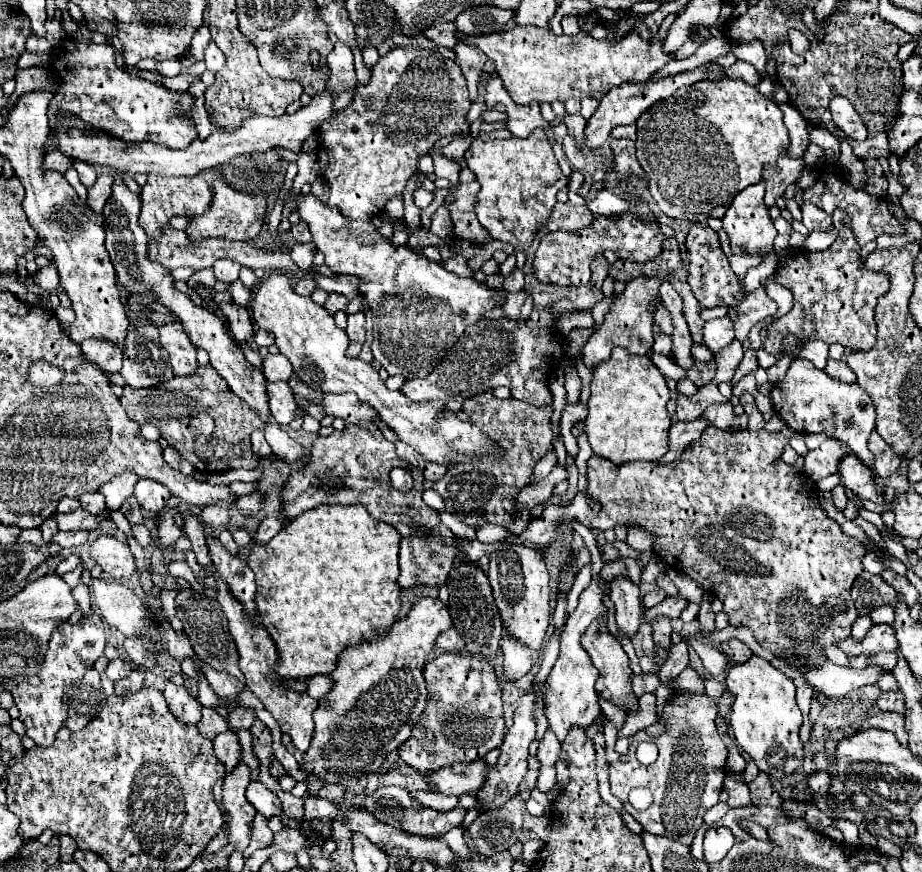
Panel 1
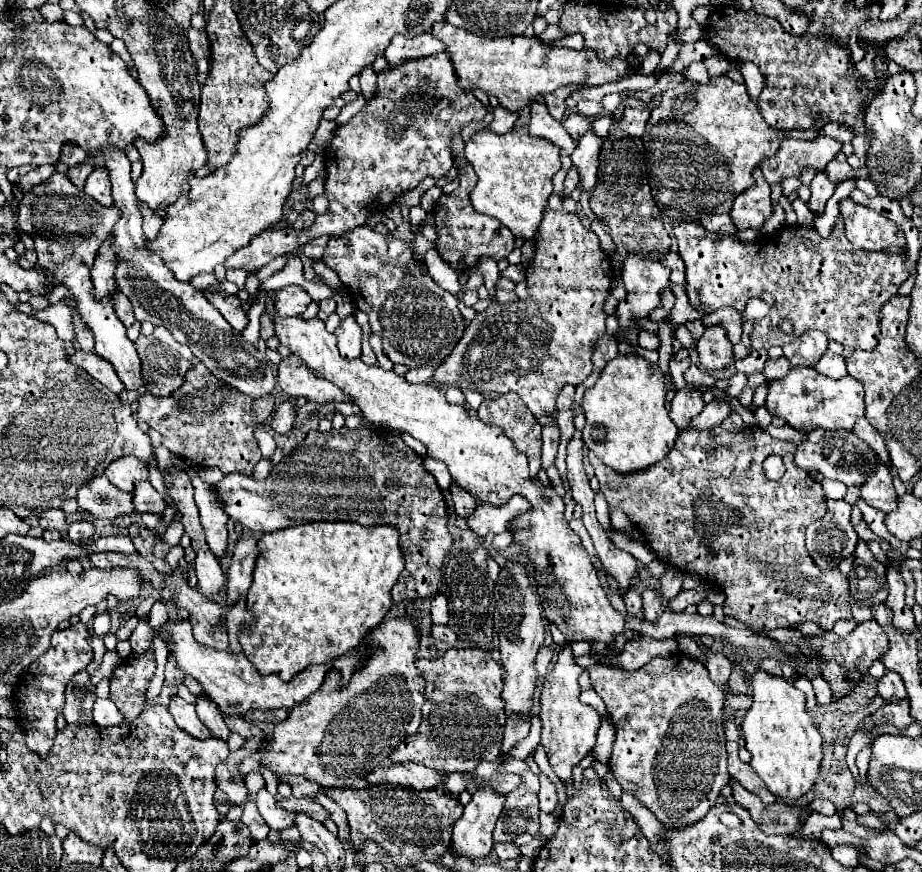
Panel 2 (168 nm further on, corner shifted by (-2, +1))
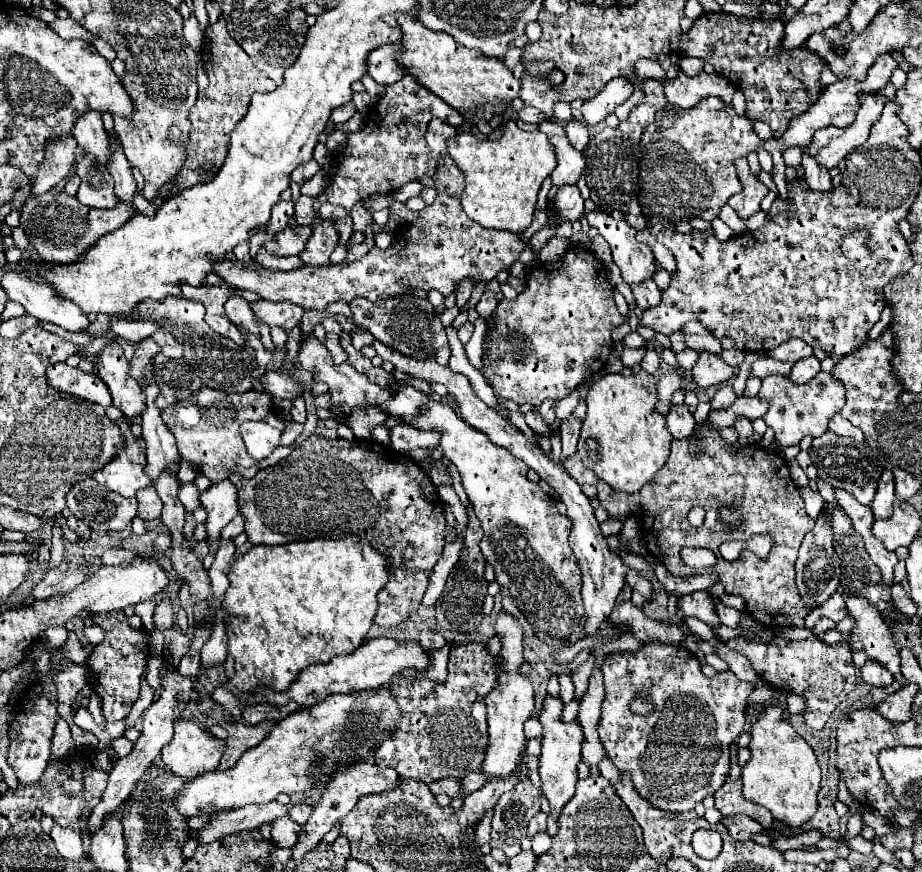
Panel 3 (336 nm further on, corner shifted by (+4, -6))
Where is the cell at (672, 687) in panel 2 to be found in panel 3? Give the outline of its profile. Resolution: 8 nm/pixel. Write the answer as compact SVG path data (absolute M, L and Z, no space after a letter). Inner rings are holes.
M646 644L638 652L608 656L602 666L602 676L606 700L602 702L598 734L614 766L620 772L630 772L638 794L666 812L688 812L694 810L694 806L706 796L714 796L728 776L728 748L742 734L744 710L754 684L738 680L730 670L720 672L714 678L706 678L700 670L700 662L690 650L664 644ZM638 696L650 700L654 706L650 714L634 714L630 710L630 702Z

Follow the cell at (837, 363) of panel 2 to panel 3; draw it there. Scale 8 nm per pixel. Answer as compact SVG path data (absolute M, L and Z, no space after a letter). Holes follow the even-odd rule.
M810 356L810 358L798 360L798 362L792 366L792 374L790 374L790 378L792 378L796 384L804 384L804 382L812 380L820 370L822 370L820 360L818 360L816 356Z

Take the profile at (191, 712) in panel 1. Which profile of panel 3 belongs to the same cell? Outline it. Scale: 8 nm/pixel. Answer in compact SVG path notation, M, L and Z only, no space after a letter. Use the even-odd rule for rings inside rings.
M178 718L178 724L174 724L174 738L162 748L160 756L174 774L196 778L202 772L216 770L224 750L224 740L210 736L192 720Z

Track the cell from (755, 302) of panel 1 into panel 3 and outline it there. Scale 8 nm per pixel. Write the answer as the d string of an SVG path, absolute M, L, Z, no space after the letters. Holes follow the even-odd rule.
M692 320L688 322L684 328L684 340L686 340L686 346L692 348L692 350L708 350L708 352L716 352L720 354L722 352L722 344L718 338L714 338L714 334L704 328L698 320Z

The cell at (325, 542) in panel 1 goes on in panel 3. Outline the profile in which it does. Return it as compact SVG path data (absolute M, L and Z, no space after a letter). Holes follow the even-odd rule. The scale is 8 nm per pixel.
M316 538L316 540L302 540L302 542L290 542L284 546L252 546L244 556L238 556L236 562L232 564L228 578L230 578L230 588L226 592L226 598L222 606L230 612L228 618L228 636L230 636L230 646L228 646L228 658L226 658L226 676L230 682L240 690L240 692L250 692L256 686L270 686L276 692L284 692L290 688L290 684L296 680L296 676L310 664L318 662L330 662L332 656L340 656L346 652L354 652L358 644L366 638L372 620L378 610L378 592L388 584L388 560L380 552L374 552L366 540L354 540L354 538L344 538L344 540L332 540L332 538Z

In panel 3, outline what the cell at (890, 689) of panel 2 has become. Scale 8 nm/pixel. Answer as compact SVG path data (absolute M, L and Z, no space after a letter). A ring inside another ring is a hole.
M866 662L866 666L862 668L862 678L866 684L870 684L874 688L886 688L894 682L892 674L886 672L886 668L876 662Z

